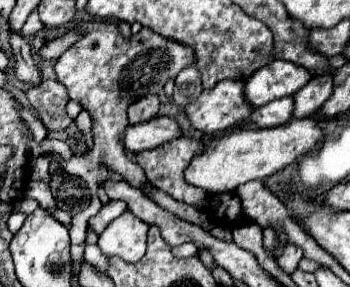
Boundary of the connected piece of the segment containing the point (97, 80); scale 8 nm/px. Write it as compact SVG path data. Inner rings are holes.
M107 20L81 22L73 30L81 32L81 38L59 56L59 60L55 62L55 74L57 80L67 88L69 98L79 102L91 114L95 144L89 151L82 154L74 153L69 162L63 162L55 152L33 158L28 167L28 176L30 172L31 180L39 180L49 186L51 183L49 165L51 160L57 159L69 174L75 174L87 182L93 198L87 210L73 216L69 228L71 243L83 244L87 218L91 218L102 206L97 193L99 184L105 180L127 180L131 186L139 188L145 182L145 174L141 166L129 160L123 148L123 134L125 134L123 130L129 126L127 108L147 94L159 94L167 80L175 80L183 68L193 64L195 52L189 46L179 44L177 40L163 38L161 34L149 30L147 26L143 26L131 38L125 38L119 32L117 24Z

